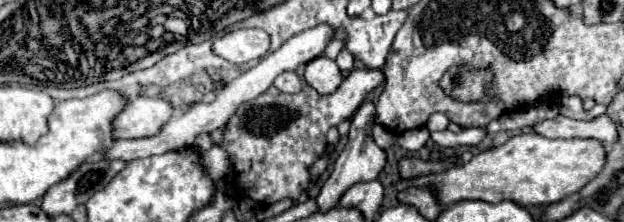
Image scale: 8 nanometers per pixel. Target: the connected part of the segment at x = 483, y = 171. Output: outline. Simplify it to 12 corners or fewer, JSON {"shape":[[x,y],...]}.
{"shape":[[522,133],[432,183],[462,199],[550,205],[606,163],[596,139]]}

